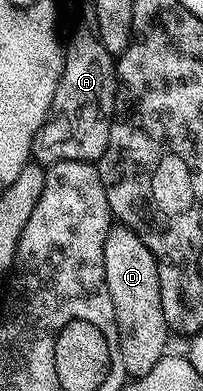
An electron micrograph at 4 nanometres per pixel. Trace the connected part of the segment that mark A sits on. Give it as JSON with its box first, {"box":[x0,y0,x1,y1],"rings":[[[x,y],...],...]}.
{"box":[32,26,118,165],"rings":[[[77,26],[75,31],[66,39],[64,68],[60,74],[58,89],[54,93],[52,110],[32,142],[32,159],[41,165],[51,165],[58,161],[91,163],[100,160],[108,144],[114,112],[118,107],[118,84],[113,55],[104,48],[100,36],[95,31],[84,29],[82,26]]]}

